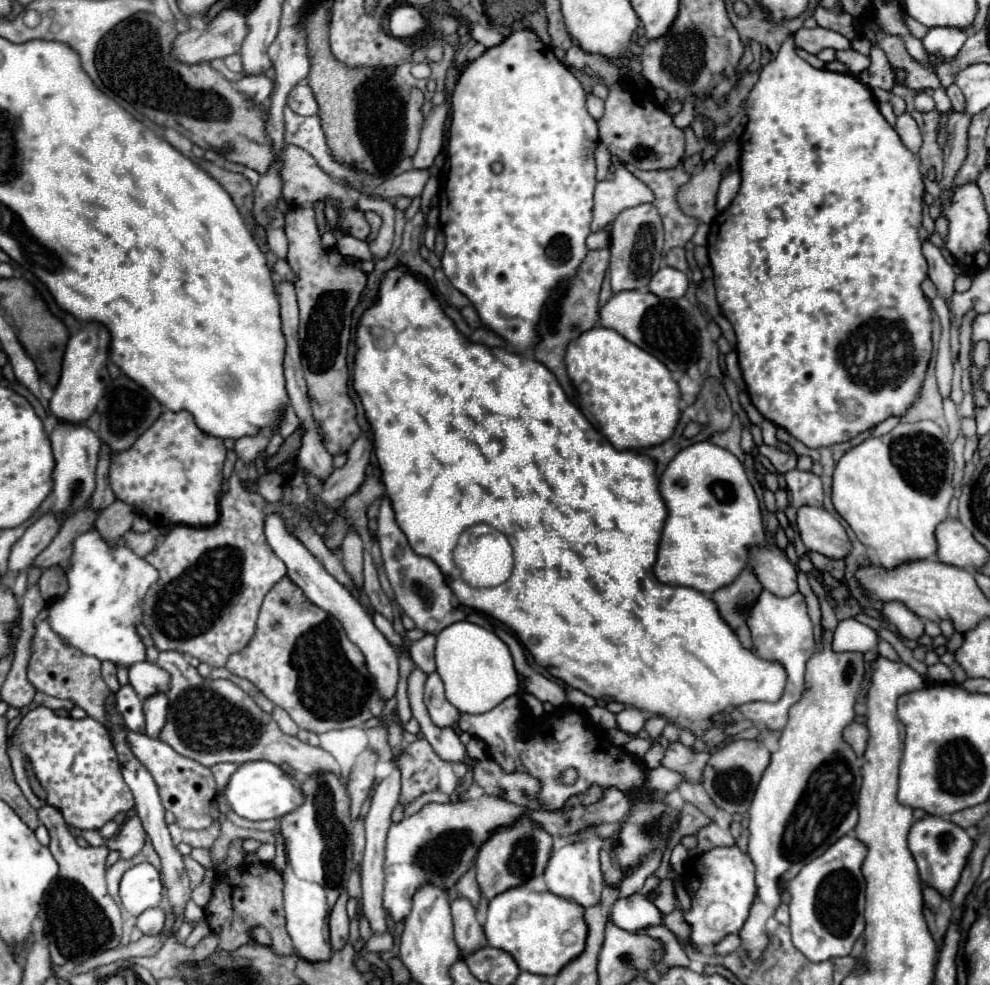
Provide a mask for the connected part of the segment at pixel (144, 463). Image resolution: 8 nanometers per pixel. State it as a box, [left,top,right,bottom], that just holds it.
[110,410,226,524]

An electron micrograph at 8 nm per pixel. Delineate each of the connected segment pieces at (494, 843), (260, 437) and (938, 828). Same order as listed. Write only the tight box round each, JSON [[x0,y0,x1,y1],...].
[[476,812,552,898],[234,428,274,464],[908,816,974,894]]

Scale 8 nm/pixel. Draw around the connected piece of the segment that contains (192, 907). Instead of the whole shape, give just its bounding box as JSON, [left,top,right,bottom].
[184,900,204,924]

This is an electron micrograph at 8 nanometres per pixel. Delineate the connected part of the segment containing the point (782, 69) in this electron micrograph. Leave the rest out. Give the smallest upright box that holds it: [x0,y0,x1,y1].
[708,36,932,448]

